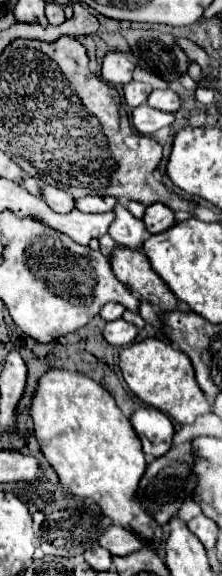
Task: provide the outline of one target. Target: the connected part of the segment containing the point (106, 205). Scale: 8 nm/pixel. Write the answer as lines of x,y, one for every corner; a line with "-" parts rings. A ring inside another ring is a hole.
83,196
75,200
75,208
81,212
111,212
117,204
117,198
99,198
99,196

